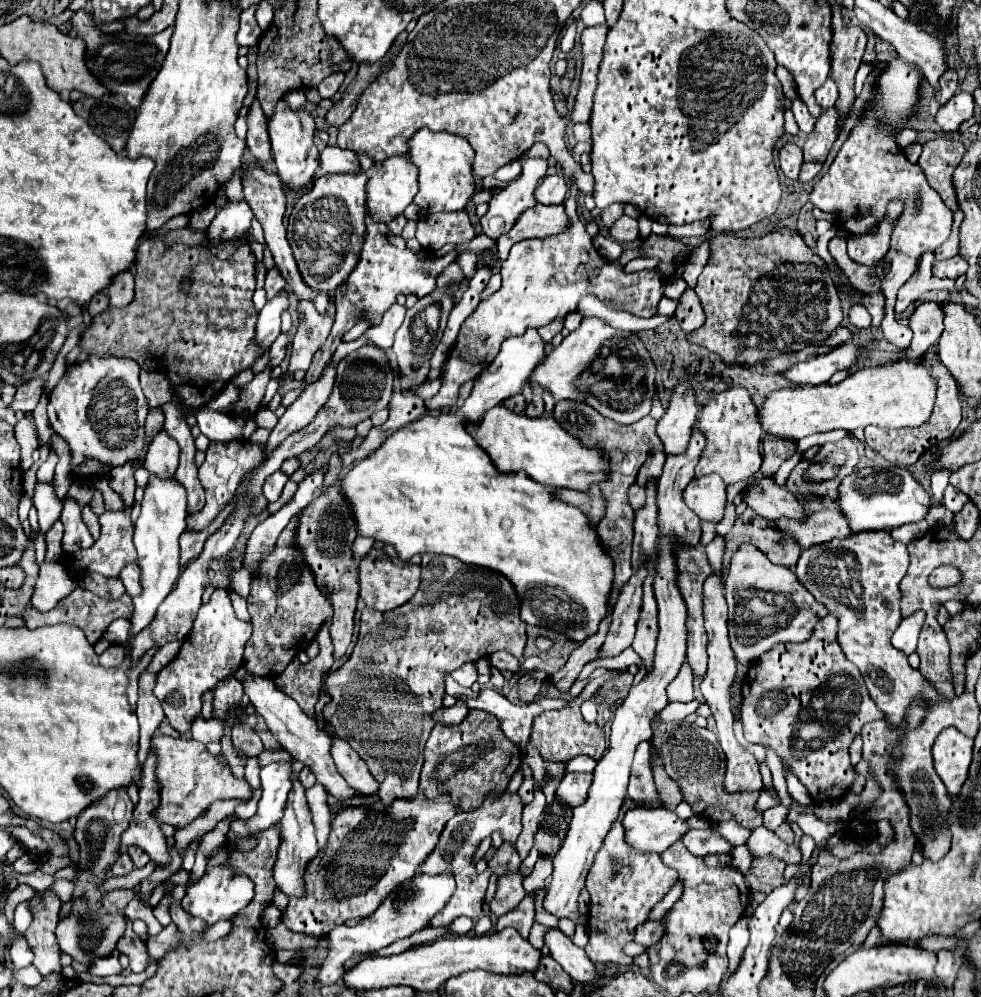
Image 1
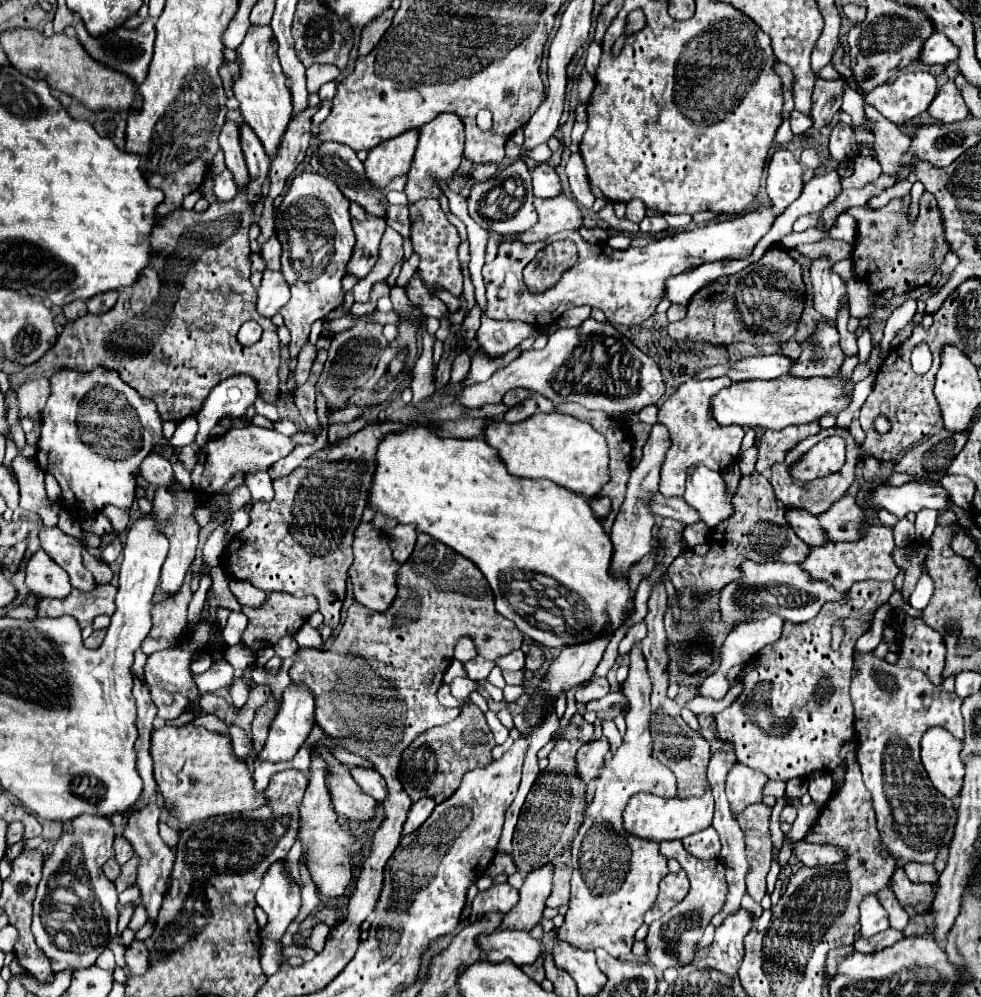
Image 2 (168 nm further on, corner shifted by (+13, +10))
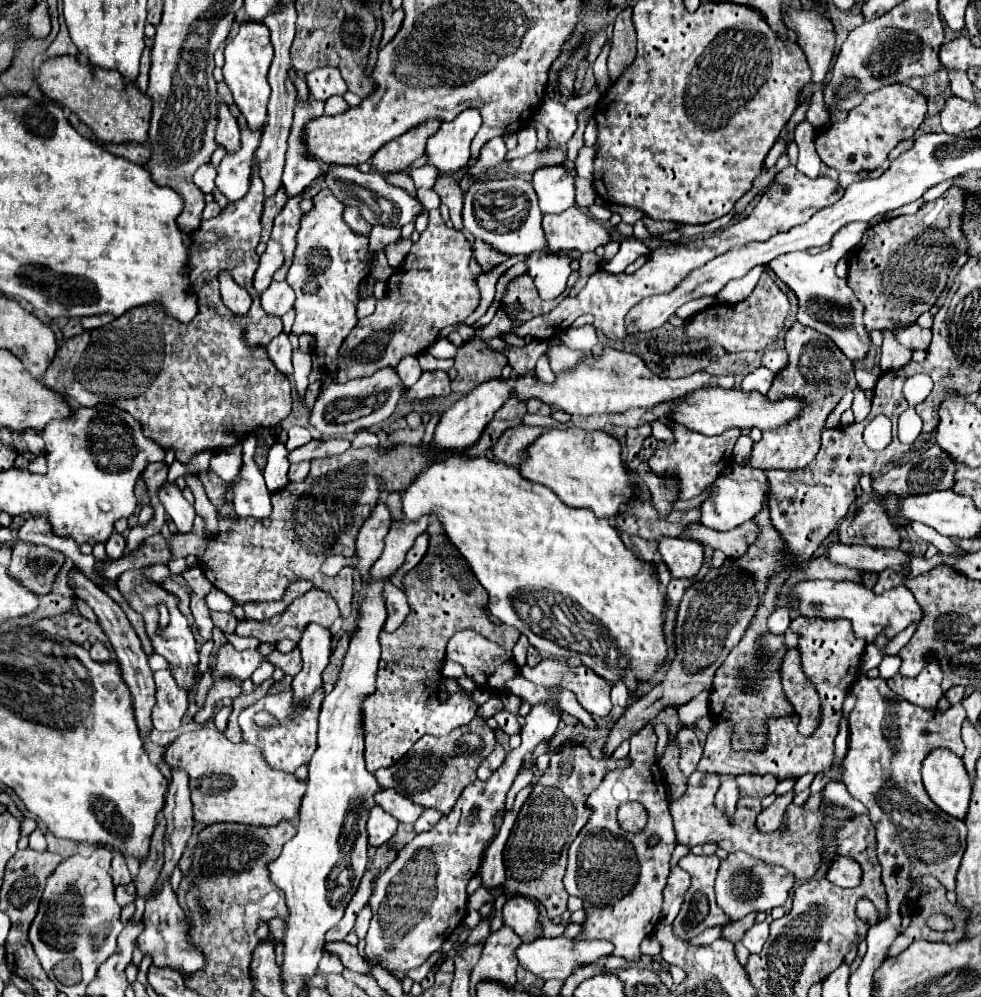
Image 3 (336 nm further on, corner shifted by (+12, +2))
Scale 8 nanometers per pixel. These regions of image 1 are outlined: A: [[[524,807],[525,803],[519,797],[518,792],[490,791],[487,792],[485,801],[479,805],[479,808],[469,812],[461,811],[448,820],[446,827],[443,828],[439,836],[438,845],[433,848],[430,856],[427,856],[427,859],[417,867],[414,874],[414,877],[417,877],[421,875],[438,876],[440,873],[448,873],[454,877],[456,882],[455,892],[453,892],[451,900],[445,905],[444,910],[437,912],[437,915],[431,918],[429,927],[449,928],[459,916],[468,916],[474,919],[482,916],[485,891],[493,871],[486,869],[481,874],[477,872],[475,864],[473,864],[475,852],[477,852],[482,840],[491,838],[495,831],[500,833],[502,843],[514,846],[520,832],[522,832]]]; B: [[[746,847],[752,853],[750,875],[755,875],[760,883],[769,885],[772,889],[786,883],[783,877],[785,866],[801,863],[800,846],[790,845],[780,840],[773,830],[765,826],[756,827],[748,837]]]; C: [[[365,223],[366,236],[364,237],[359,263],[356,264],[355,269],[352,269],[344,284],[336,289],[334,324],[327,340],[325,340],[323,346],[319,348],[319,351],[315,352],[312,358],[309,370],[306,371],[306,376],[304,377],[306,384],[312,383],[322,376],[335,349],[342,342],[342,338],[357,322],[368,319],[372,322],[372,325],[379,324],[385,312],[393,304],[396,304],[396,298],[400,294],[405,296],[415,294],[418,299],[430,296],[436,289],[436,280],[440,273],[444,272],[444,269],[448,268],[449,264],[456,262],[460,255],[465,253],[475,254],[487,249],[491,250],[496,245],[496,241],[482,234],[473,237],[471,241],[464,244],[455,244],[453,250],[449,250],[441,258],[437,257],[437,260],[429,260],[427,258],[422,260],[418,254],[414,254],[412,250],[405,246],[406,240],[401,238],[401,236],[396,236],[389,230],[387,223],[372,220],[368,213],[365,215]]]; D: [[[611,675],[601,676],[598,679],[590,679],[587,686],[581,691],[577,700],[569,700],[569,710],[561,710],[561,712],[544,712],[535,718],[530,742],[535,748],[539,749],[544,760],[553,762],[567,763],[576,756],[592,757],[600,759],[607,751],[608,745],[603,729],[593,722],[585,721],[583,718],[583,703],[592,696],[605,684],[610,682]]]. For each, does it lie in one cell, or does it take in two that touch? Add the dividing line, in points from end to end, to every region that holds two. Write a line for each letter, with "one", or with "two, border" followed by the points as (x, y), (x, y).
A: one
B: two, border (753, 855), (776, 855), (787, 864)
C: one
D: one

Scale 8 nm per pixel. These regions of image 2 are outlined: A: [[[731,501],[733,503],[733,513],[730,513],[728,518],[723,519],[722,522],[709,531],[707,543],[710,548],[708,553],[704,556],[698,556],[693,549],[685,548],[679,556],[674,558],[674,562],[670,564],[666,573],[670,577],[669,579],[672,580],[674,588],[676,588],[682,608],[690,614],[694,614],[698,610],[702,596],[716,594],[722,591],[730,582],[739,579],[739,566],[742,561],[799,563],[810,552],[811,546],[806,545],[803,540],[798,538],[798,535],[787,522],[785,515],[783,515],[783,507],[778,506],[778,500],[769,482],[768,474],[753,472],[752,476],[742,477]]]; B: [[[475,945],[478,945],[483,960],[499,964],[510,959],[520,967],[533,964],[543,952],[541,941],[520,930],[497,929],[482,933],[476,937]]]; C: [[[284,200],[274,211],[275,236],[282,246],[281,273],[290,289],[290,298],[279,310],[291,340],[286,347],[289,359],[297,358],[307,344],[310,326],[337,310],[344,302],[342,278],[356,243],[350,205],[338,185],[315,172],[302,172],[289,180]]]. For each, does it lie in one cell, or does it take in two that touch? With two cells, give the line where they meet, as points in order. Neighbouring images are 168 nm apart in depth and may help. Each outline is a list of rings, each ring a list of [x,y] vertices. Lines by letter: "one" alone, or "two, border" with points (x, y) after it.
A: one
B: one
C: one

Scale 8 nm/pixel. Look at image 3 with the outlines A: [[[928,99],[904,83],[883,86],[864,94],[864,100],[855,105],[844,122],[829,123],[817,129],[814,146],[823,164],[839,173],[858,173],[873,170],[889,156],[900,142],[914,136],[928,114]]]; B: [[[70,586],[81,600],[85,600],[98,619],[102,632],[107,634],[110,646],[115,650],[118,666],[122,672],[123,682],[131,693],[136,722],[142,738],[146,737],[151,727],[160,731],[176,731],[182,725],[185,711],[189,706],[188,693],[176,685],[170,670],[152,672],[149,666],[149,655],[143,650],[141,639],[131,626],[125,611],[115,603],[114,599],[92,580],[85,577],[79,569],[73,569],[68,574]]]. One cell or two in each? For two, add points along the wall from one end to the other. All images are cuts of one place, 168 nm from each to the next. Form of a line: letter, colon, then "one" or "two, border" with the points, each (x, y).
A: one
B: two, border (154, 672), (155, 701), (151, 706), (150, 712), (152, 726)

